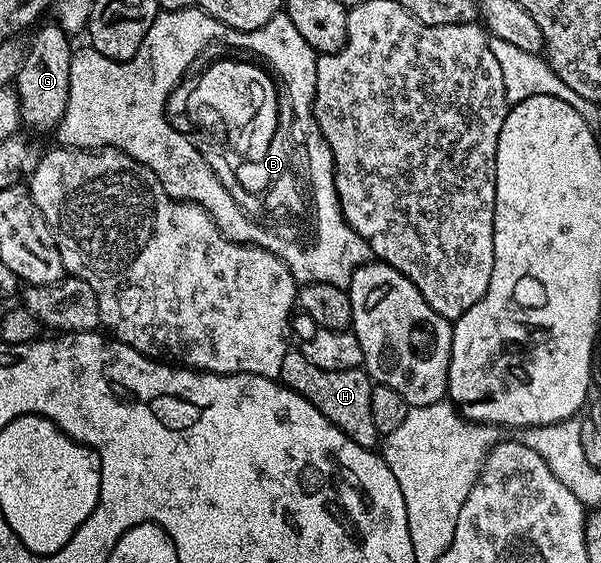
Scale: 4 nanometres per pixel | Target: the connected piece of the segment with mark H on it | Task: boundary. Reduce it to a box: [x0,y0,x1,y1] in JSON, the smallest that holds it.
[279,350,378,449]

